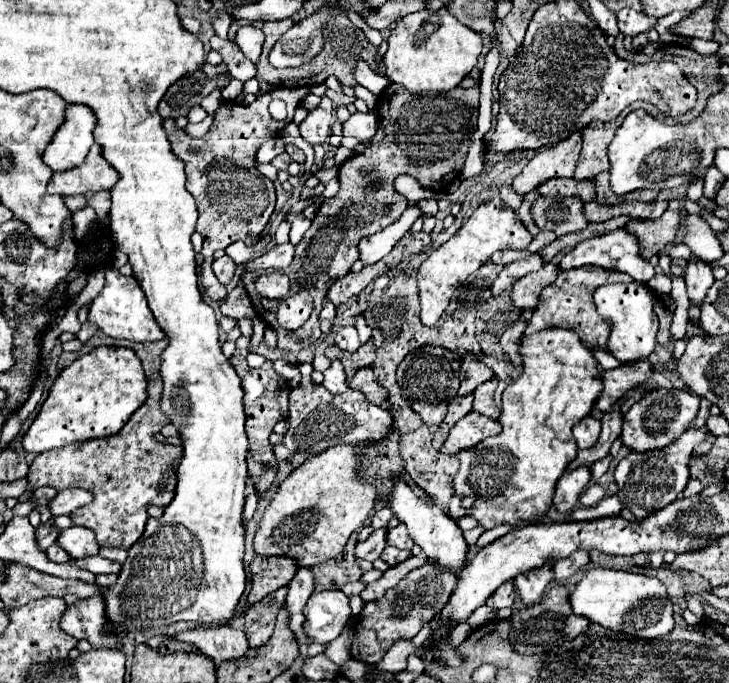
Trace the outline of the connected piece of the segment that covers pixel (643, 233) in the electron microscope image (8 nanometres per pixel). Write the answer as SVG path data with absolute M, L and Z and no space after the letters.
M671 199L667 211L659 219L631 219L625 229L637 235L643 259L651 259L673 245L679 231L679 217L679 199Z

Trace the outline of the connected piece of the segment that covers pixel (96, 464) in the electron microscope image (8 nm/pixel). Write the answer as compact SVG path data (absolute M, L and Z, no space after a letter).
M151 379L147 401L131 415L127 425L117 435L45 451L37 455L29 467L29 489L49 485L61 491L65 489L61 485L77 485L95 495L93 503L73 511L71 517L75 525L95 531L101 547L129 549L145 531L145 523L149 519L147 507L167 507L175 495L177 475L173 469L173 459L181 453L181 449L155 441L155 435L171 423L171 419L167 419L159 407L161 395L161 379Z

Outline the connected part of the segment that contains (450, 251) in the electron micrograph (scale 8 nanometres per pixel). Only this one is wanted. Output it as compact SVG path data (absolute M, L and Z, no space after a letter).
M493 197L487 203L481 203L465 225L441 247L437 247L419 267L419 299L421 299L421 321L423 325L433 327L443 311L447 309L453 291L461 285L473 271L477 271L495 251L501 249L525 249L531 243L531 233L523 227L517 211L507 207L499 197Z

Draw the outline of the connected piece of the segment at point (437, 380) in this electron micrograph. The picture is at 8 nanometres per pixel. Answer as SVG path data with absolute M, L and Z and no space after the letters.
M425 345L417 351L411 351L397 369L397 385L403 393L403 399L413 411L417 411L427 425L439 425L447 415L447 405L457 397L459 391L459 367L461 359L455 351L447 347Z

